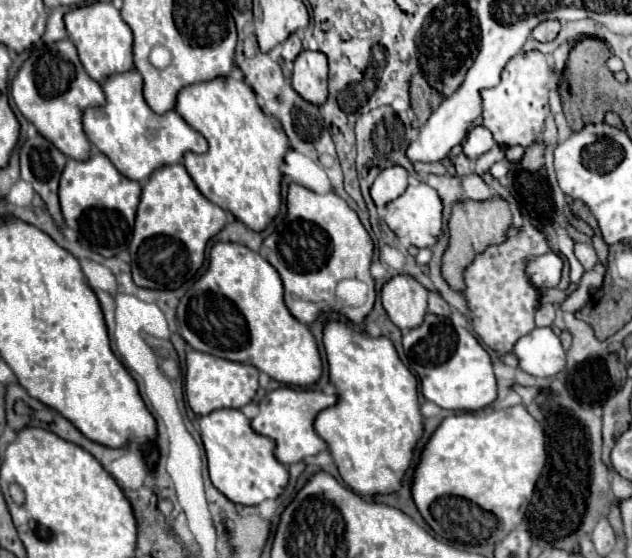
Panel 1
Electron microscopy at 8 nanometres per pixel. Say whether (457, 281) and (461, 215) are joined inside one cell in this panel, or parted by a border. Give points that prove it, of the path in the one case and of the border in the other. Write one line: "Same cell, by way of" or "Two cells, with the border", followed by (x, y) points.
Same cell, by way of (461, 248)

